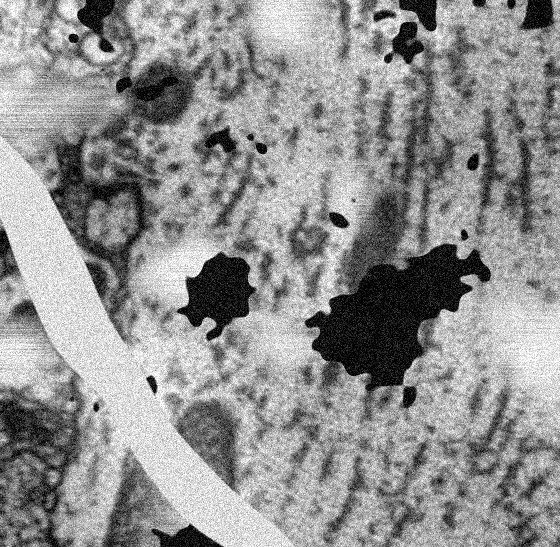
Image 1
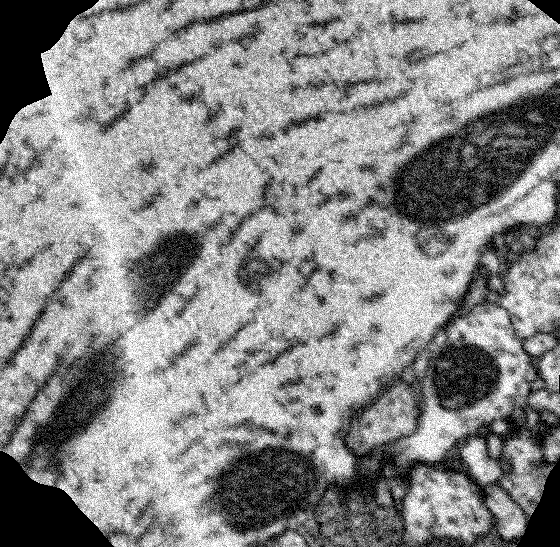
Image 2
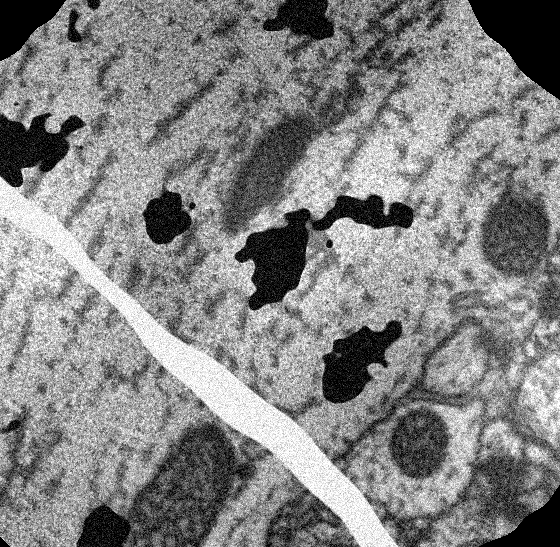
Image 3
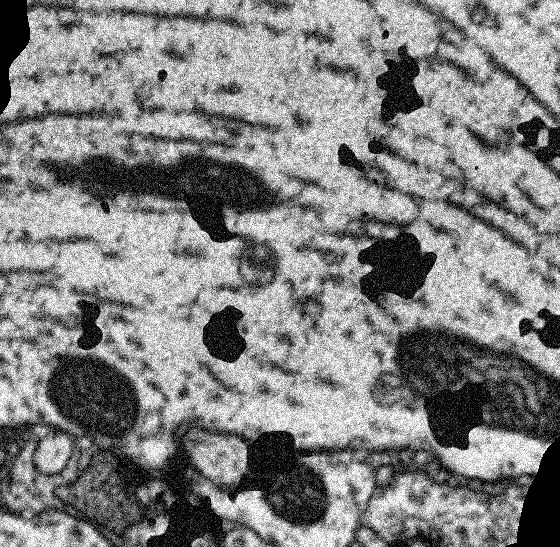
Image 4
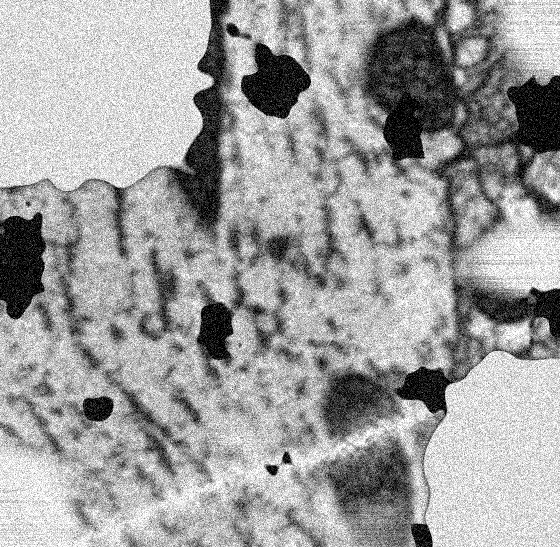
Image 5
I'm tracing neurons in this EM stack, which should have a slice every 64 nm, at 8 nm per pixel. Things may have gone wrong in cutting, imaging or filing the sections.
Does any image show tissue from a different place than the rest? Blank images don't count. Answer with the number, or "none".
none

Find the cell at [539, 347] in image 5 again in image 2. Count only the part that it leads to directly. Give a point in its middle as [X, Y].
[537, 345]

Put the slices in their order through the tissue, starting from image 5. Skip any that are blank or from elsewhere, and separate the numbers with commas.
5, 2, 4, 3, 1

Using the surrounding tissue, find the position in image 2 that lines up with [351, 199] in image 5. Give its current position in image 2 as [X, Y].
[283, 357]

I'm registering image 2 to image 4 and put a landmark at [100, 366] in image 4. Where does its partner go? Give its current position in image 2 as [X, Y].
[249, 462]

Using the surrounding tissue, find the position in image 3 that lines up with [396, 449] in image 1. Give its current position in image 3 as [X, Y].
[69, 330]

